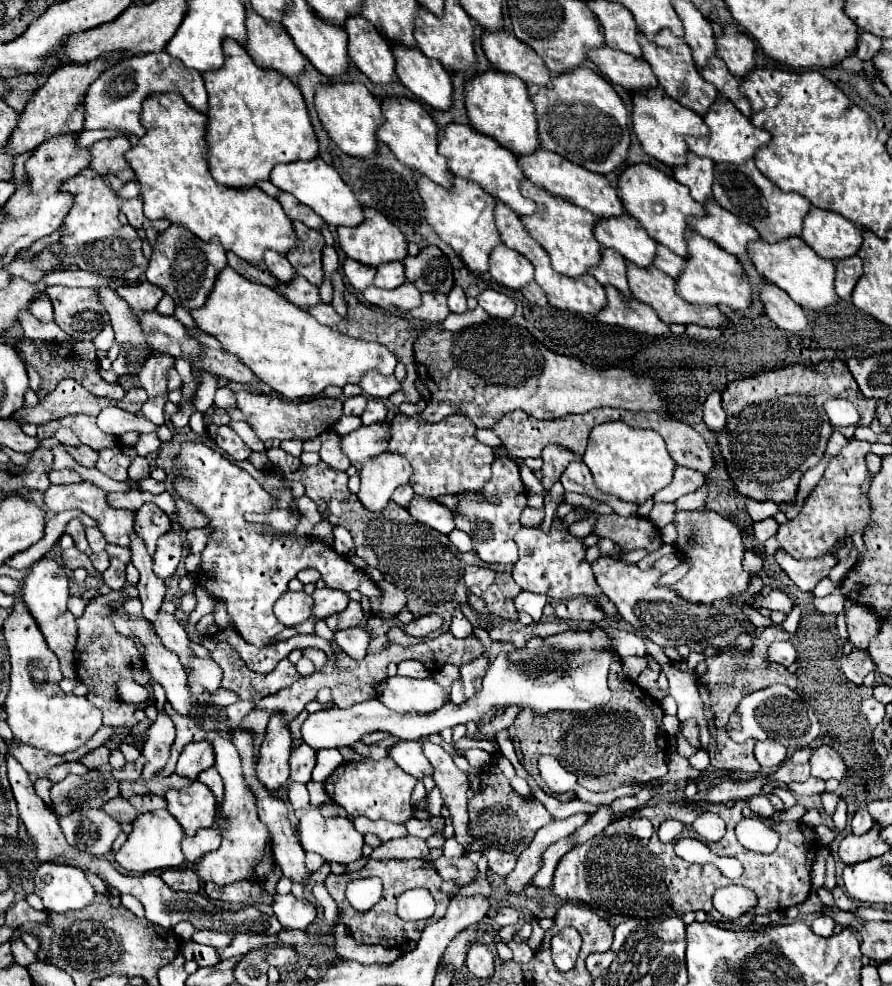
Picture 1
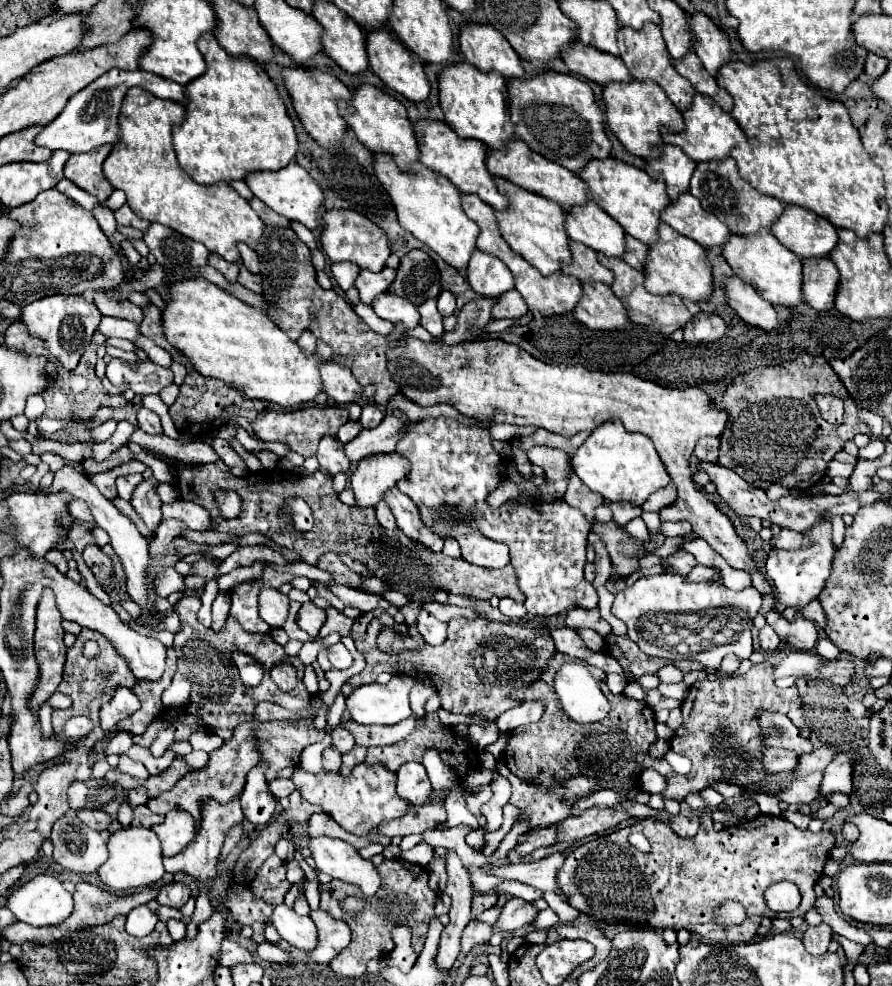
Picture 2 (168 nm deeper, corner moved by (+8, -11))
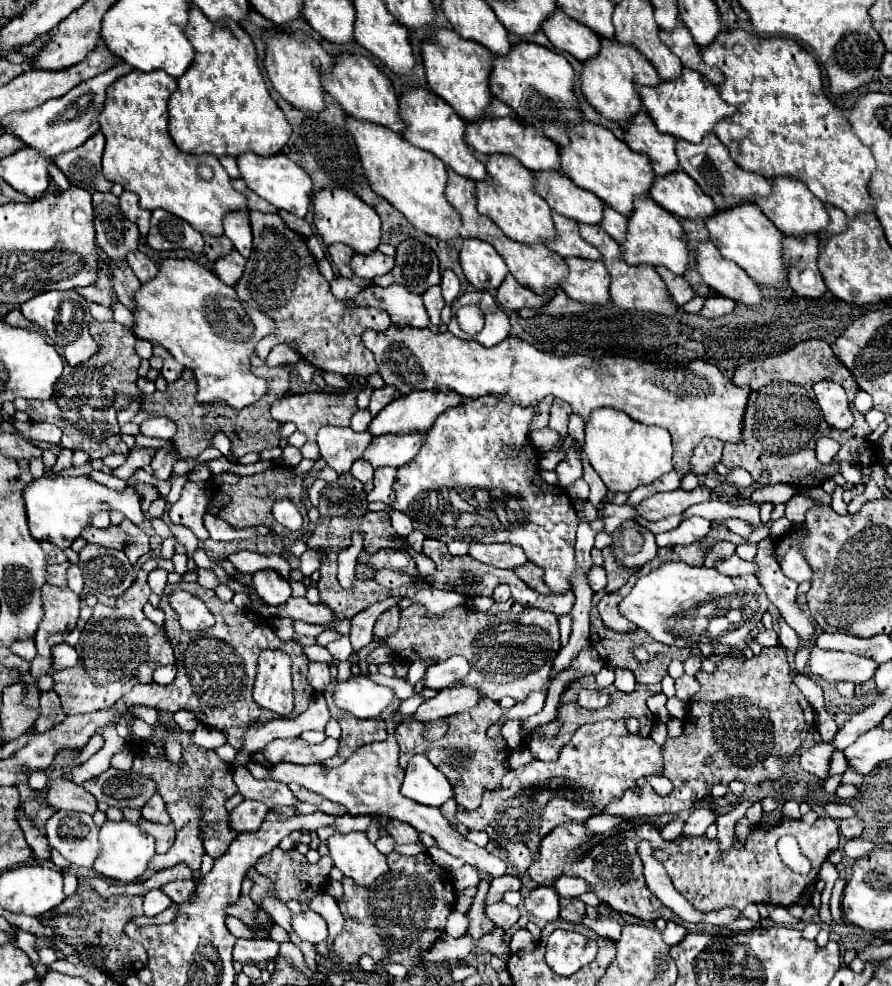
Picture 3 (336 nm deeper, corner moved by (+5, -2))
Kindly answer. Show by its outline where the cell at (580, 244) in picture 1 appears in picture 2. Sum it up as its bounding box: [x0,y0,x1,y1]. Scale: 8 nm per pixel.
[496,178,572,276]

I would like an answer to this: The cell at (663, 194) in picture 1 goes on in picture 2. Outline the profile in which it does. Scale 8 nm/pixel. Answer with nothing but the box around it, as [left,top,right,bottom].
[580,158,670,246]

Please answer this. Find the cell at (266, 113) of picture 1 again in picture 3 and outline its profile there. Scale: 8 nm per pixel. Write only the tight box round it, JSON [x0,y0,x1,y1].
[169,5,291,157]

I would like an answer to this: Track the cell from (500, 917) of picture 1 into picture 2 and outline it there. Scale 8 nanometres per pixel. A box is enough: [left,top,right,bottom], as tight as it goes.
[498,898,536,932]

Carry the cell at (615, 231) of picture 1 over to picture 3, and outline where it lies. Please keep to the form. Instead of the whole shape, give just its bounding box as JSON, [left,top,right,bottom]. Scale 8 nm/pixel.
[533,173,603,223]

